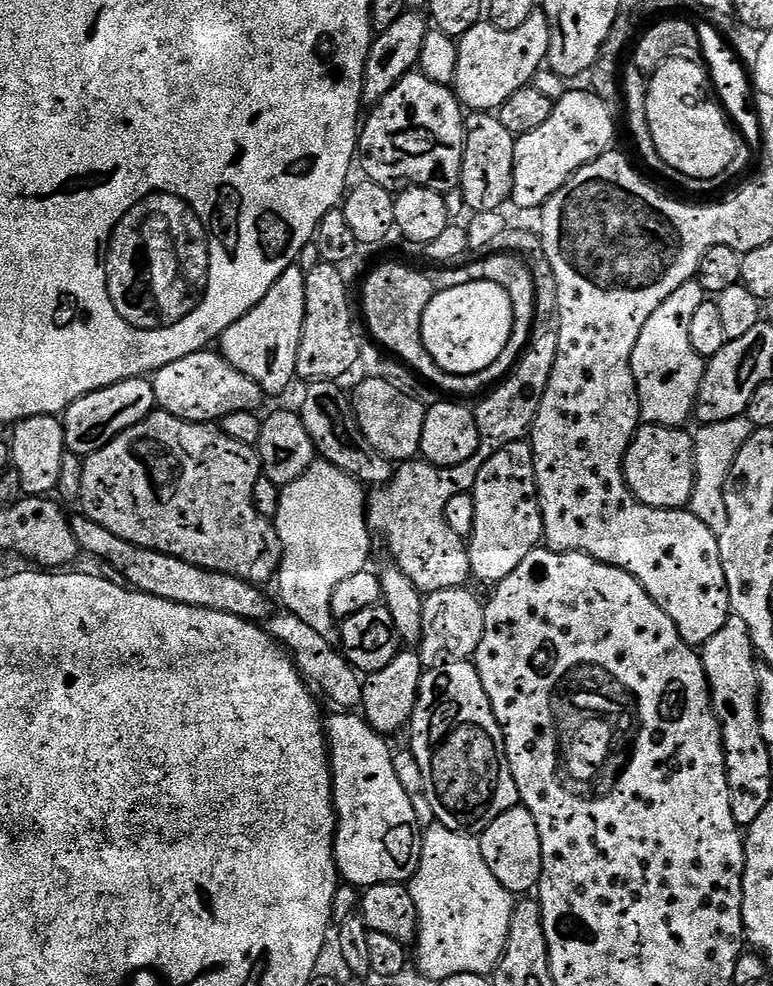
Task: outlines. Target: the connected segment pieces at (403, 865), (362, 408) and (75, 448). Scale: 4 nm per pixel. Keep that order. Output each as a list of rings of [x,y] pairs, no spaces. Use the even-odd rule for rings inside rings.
[[[348,710],[336,715],[340,716],[329,715],[326,720],[332,803],[336,806],[336,871],[349,885],[360,890],[375,884],[404,884],[416,873],[422,847],[422,828],[416,825],[416,808],[396,773],[392,752],[384,745],[385,737],[375,732],[363,715]]]
[[[370,376],[361,381],[356,393],[351,393],[350,399],[358,418],[358,426],[362,434],[366,434],[366,442],[370,442],[370,446],[374,446],[374,450],[378,450],[378,454],[387,460],[403,462],[417,459],[420,456],[425,405],[402,394],[402,390],[390,386],[390,382],[382,382],[382,378]]]
[[[148,378],[123,380],[86,394],[75,400],[67,412],[63,413],[64,447],[81,458],[87,458],[91,452],[102,450],[102,446],[109,444],[130,426],[142,422],[156,407],[152,381]]]

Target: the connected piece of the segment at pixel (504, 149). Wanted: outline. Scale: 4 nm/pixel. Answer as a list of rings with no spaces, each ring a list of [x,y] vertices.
[[[472,112],[464,121],[464,157],[458,196],[472,212],[499,212],[509,203],[514,174],[516,137],[502,126],[499,115]]]

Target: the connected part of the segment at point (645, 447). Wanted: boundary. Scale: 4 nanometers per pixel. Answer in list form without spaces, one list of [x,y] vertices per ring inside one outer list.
[[[644,424],[637,428],[636,436],[630,442],[624,456],[624,478],[628,488],[646,506],[651,508],[683,509],[691,501],[696,477],[696,462],[692,458],[693,437],[684,433],[683,427],[662,428],[658,424]]]

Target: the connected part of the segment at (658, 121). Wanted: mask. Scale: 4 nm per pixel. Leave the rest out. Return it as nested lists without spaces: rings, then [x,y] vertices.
[[[684,54],[671,55],[651,73],[646,98],[646,118],[658,154],[675,172],[681,177],[689,176],[692,180],[712,180],[715,176],[722,175],[735,162],[736,151],[742,148],[742,144],[727,112],[720,107],[720,102],[714,95],[707,67],[699,59],[687,60],[684,56],[688,57]]]

